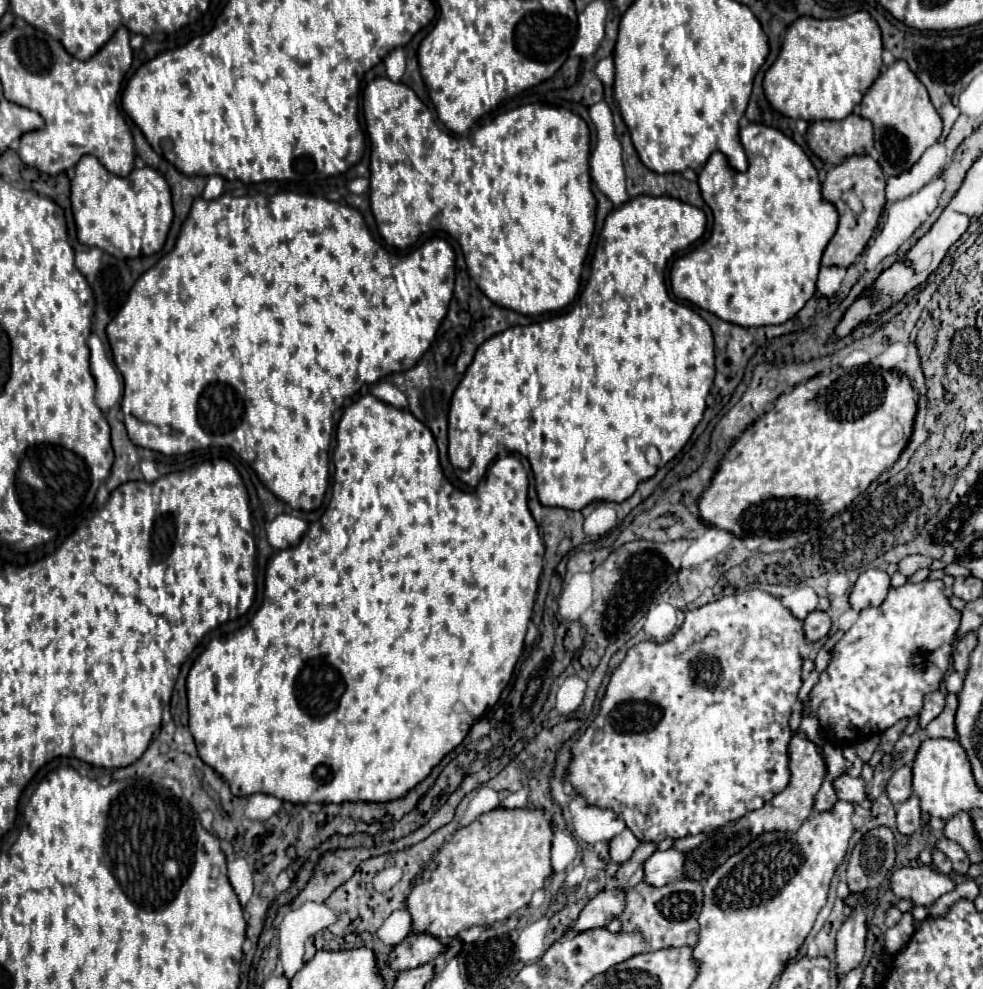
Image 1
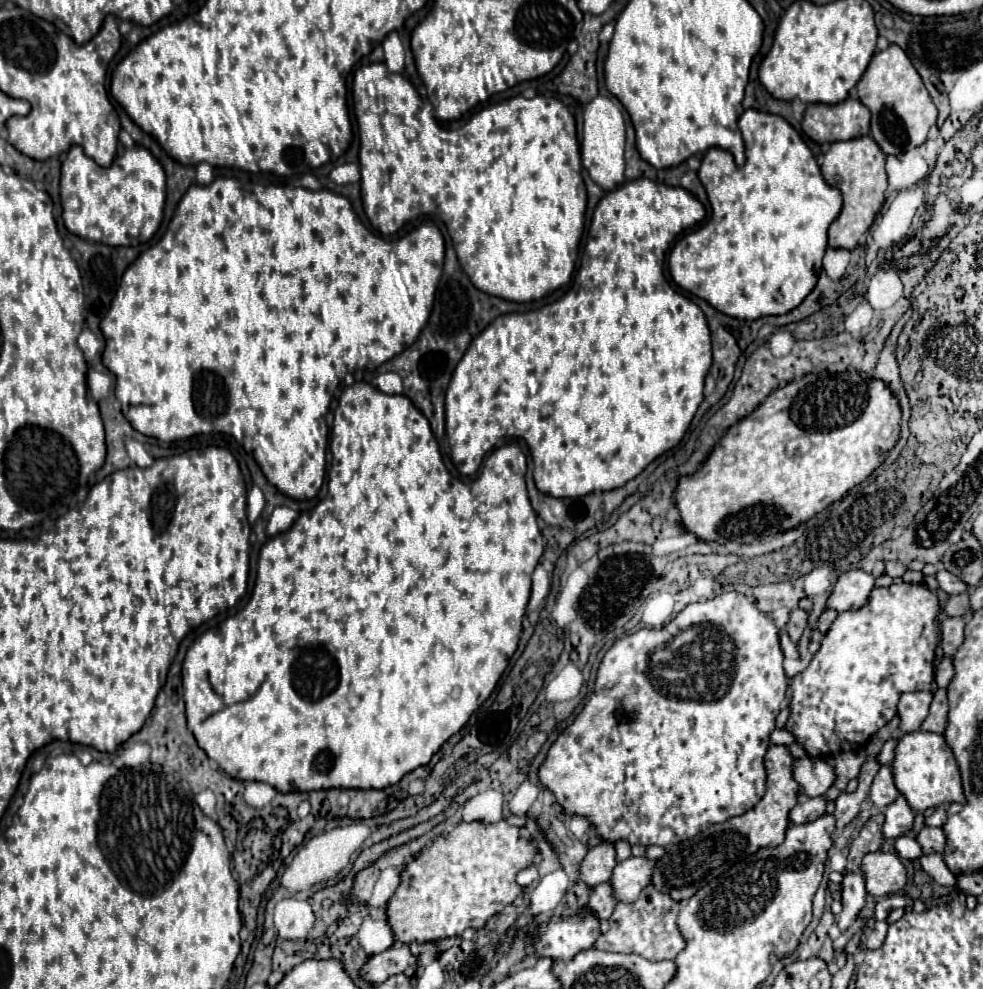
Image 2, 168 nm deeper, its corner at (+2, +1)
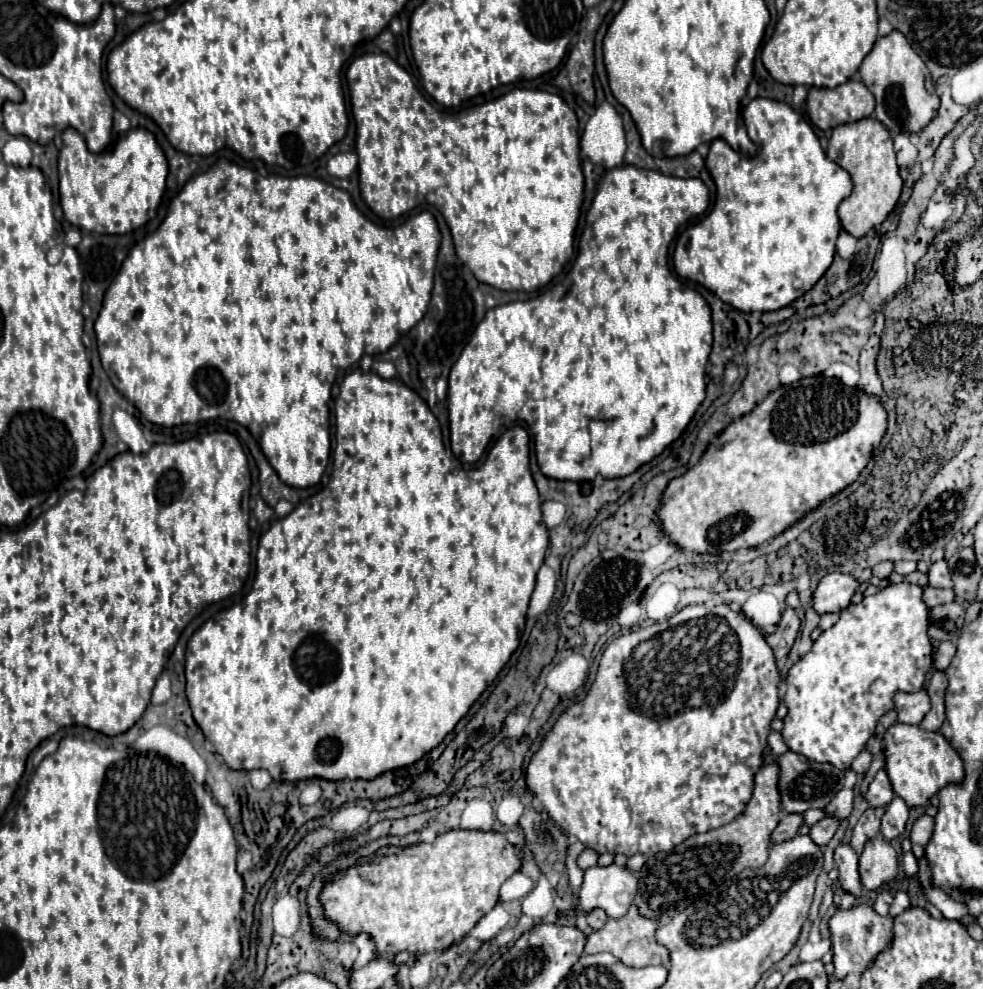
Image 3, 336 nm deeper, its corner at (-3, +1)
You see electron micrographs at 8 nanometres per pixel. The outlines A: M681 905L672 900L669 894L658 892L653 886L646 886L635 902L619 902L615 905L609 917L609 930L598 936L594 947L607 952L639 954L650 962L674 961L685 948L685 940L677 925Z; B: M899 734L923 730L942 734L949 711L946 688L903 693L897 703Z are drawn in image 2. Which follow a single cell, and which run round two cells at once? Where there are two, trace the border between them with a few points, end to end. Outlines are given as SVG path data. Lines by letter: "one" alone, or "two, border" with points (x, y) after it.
A: one
B: two, border (933, 691), (928, 712), (922, 720), (920, 728)

